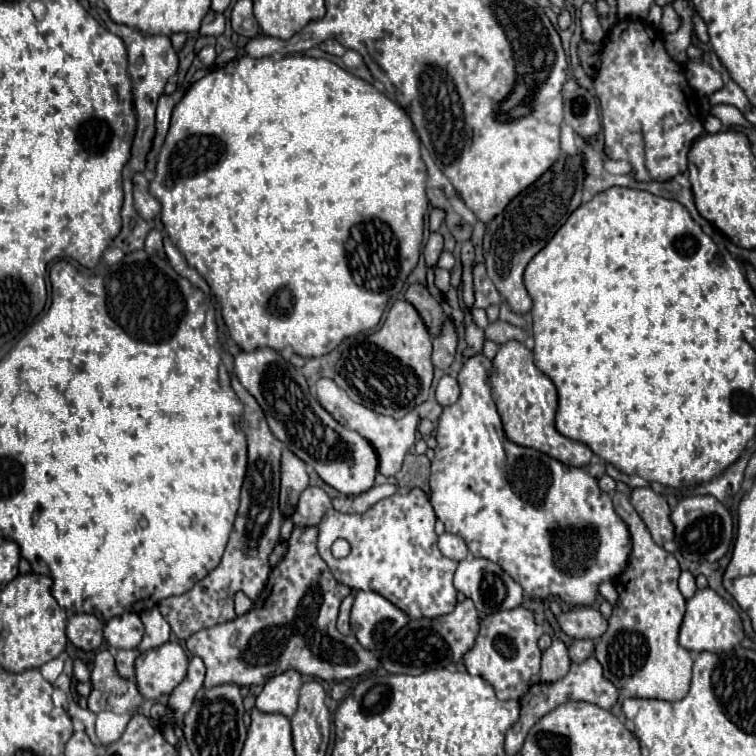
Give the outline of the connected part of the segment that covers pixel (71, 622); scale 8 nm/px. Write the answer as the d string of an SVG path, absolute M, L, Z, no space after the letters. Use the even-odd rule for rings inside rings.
M73 614L67 621L67 638L85 652L97 650L103 642L103 622L91 614Z

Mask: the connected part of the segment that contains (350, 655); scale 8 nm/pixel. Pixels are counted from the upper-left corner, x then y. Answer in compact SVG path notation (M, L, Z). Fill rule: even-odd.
M293 528L293 534L287 544L289 544L287 554L271 570L267 586L263 588L261 596L255 600L253 608L247 614L237 616L231 622L223 622L213 628L199 630L187 640L187 650L193 656L199 656L205 664L207 670L203 682L205 688L231 684L231 682L237 686L257 686L257 684L265 684L267 678L271 678L273 674L281 674L281 670L289 670L289 668L295 668L301 674L317 676L327 682L335 682L335 680L357 678L379 666L375 654L359 646L359 642L353 636L343 636L335 628L339 604L351 590L341 582L337 582L331 570L327 568L327 564L321 560L317 552L317 528Z

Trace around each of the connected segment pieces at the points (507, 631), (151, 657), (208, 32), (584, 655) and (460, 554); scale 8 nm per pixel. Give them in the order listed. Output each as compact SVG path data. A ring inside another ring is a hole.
M523 606L489 614L481 620L481 630L473 650L469 650L463 658L467 672L485 678L495 688L499 700L519 700L529 690L531 676L539 674L541 650L537 646L537 640L541 634L547 632L553 632L551 626L547 622L535 624L533 612L529 612Z
M165 642L135 658L135 684L143 700L171 694L185 678L187 652L177 642Z
M209 12L203 18L203 22L201 22L199 34L201 36L219 36L219 34L223 34L223 30L225 30L225 18L223 18L223 14Z
M575 640L569 646L569 658L571 662L585 662L595 650L595 642L593 640Z
M445 532L445 534L439 536L439 550L441 550L447 558L457 560L457 562L463 560L463 558L469 554L467 544L463 542L463 538L459 538L459 536L455 536L455 534L449 534L449 532Z

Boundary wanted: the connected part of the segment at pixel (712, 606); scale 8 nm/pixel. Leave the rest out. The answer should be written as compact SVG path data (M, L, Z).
M697 590L693 598L687 600L687 612L679 632L679 644L689 652L727 652L745 638L741 618L737 610L725 602L715 590Z

